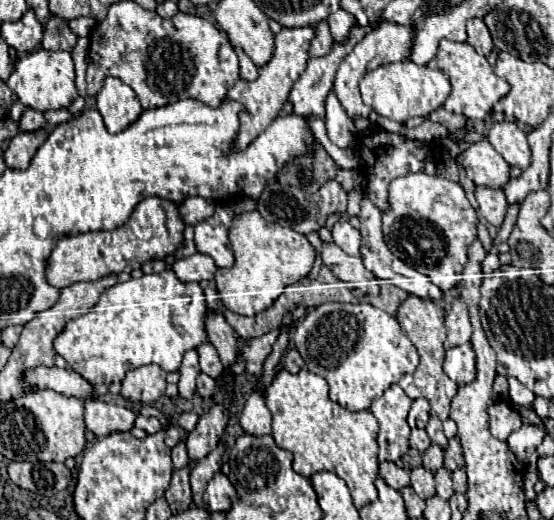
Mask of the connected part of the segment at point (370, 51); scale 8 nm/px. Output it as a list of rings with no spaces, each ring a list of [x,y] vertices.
[[[380,21],[372,31],[368,31],[356,45],[354,49],[344,57],[344,61],[340,63],[338,71],[336,71],[336,79],[334,79],[334,91],[342,103],[342,107],[348,111],[350,117],[368,117],[370,115],[370,107],[366,107],[360,99],[360,89],[358,89],[358,83],[360,79],[384,65],[384,63],[392,63],[392,61],[406,61],[408,55],[410,55],[410,49],[412,49],[412,37],[414,37],[414,27],[410,25],[398,25],[398,23],[390,23],[390,21]]]

